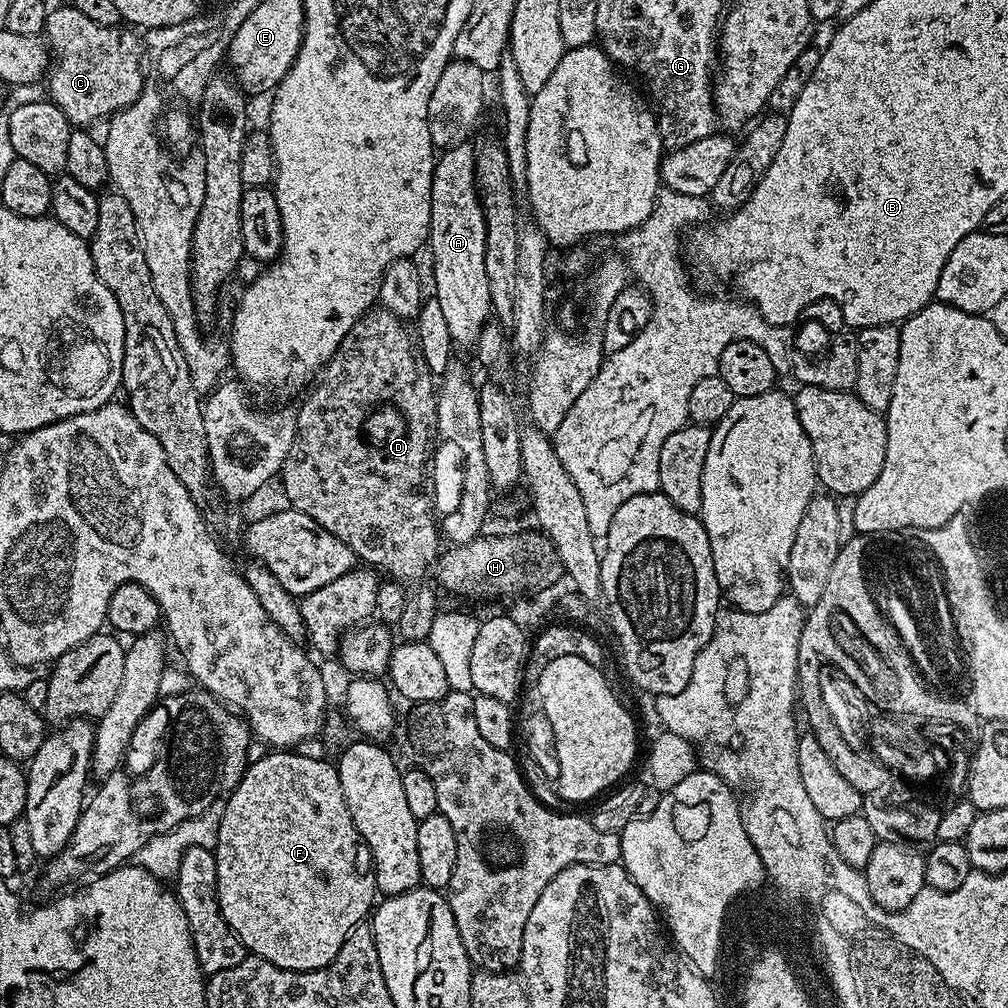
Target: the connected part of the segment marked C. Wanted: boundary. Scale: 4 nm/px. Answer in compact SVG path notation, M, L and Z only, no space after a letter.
M65 6L49 11L43 35L52 59L46 73L47 95L73 126L92 126L88 124L110 118L142 94L146 49L139 31L128 26L98 26L82 10Z

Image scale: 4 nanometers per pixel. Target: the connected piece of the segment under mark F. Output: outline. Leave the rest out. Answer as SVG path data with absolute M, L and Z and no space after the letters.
M272 750L269 756L260 756L251 761L244 777L238 786L228 793L224 800L222 822L218 826L218 842L215 846L216 854L216 893L218 906L222 910L222 918L238 934L245 948L251 955L262 958L279 968L294 970L295 972L309 972L318 970L329 964L342 950L342 942L354 930L356 924L361 923L373 911L378 900L376 891L376 870L371 863L356 864L356 844L358 837L356 827L350 818L350 810L346 806L346 798L342 794L340 770L335 763L328 760L319 760L316 756L299 756L296 750Z

